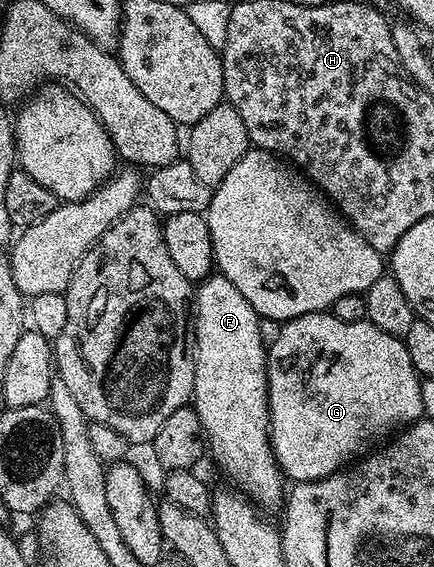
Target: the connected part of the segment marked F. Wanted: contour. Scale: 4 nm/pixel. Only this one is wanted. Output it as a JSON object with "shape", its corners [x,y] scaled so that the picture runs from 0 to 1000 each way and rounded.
{"shape":[[[491,481],[449,506],[452,661],[440,707],[456,727],[477,799],[488,799],[500,825],[535,848],[528,852],[592,889],[636,884],[643,887],[650,878],[645,820],[627,802],[627,781],[618,762],[618,633],[613,605],[599,591],[599,564],[599,556],[585,550],[585,543],[576,543],[558,515],[548,515],[548,508],[539,508],[539,501],[530,501],[530,494],[521,494],[514,483]]]}

